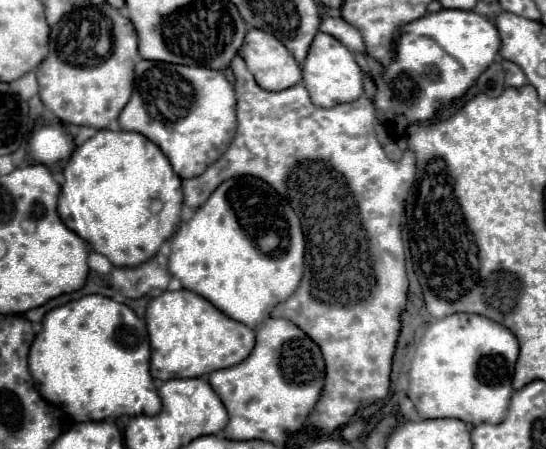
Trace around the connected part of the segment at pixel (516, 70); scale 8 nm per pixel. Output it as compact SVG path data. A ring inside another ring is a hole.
M502 61L502 67L506 71L506 85L508 87L522 87L522 85L526 85L526 75L522 73L522 69L516 63Z

